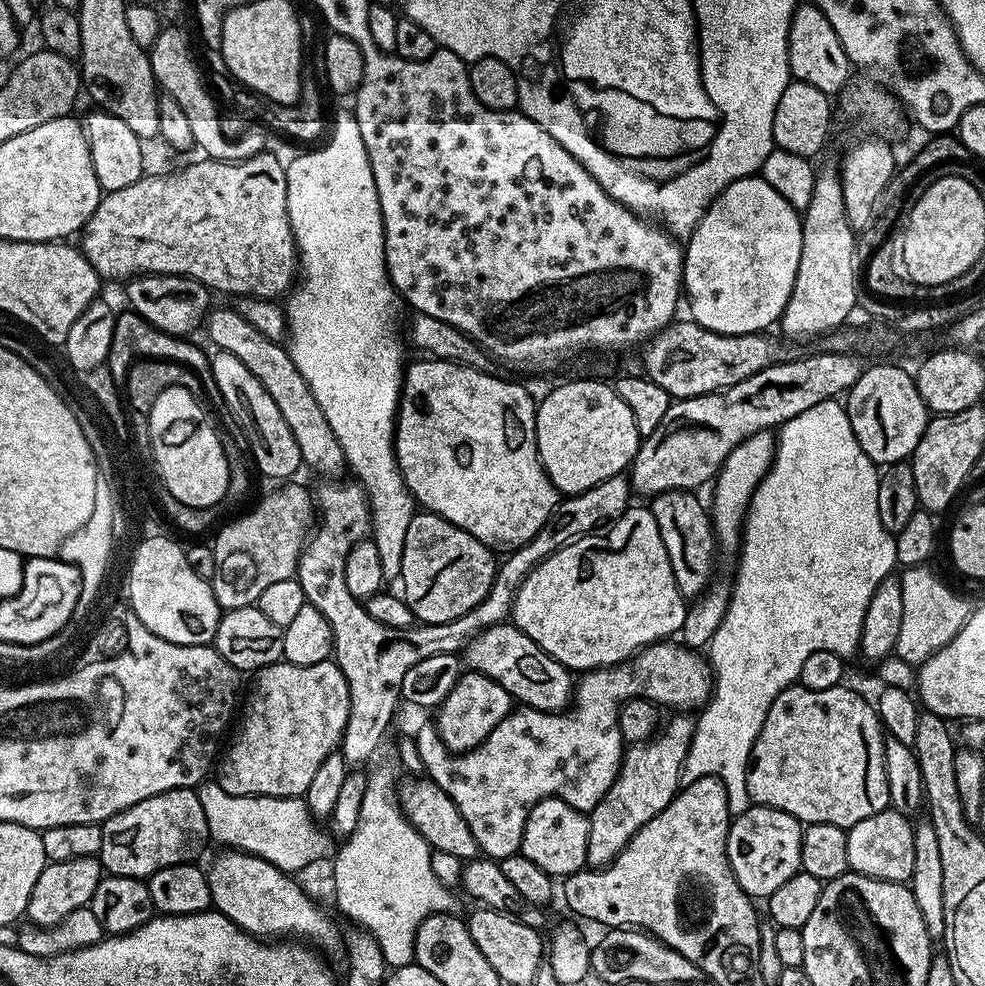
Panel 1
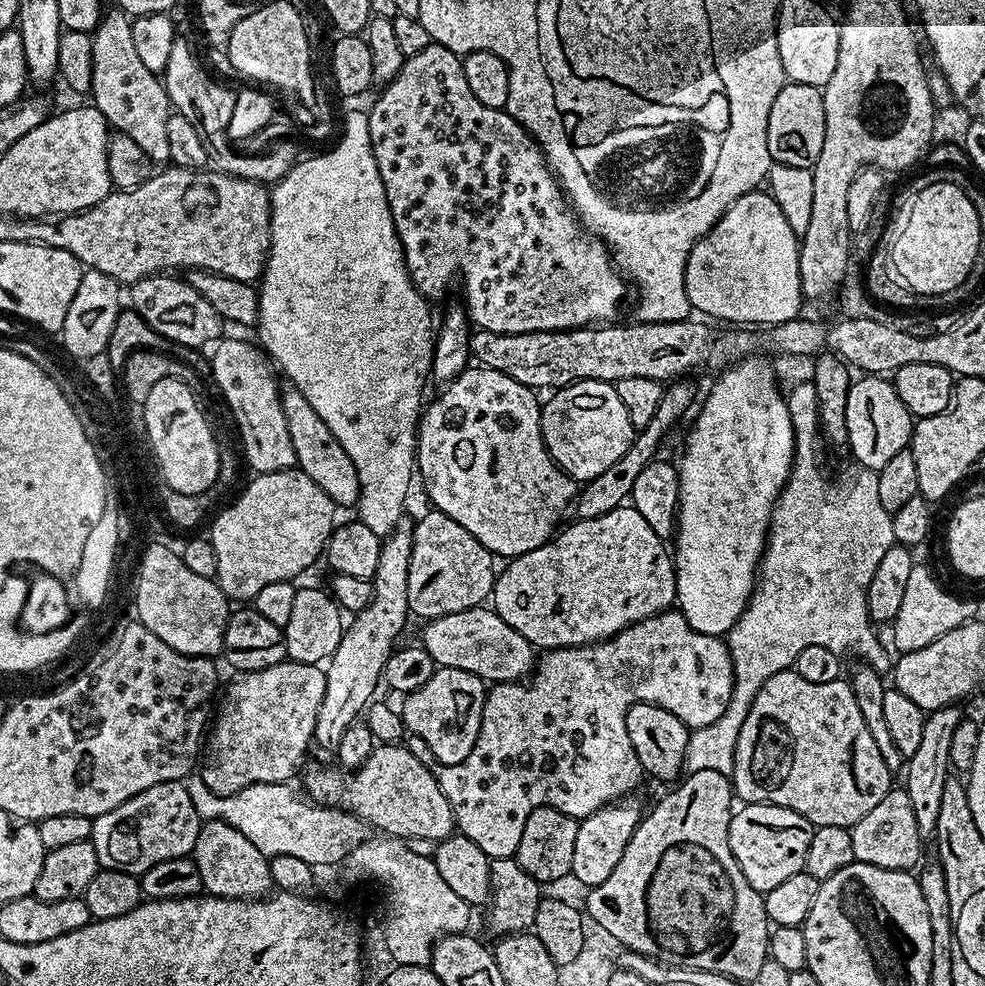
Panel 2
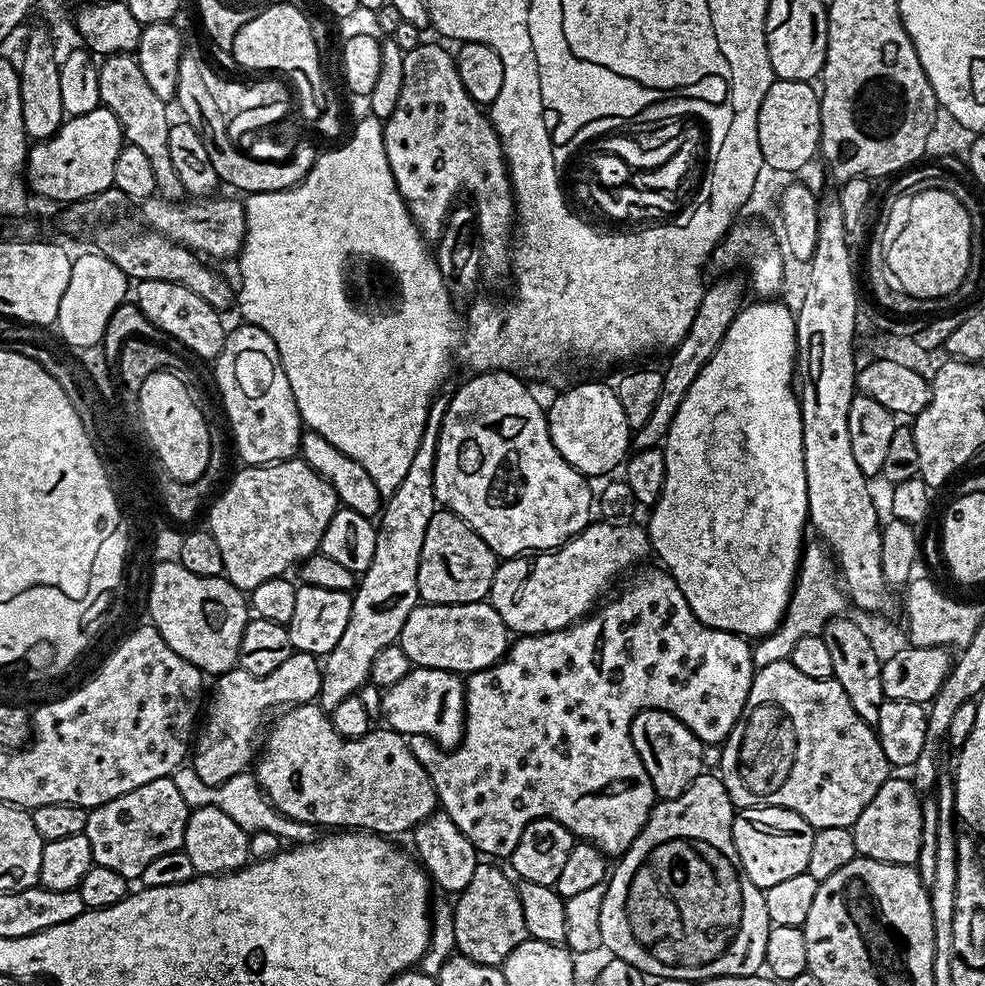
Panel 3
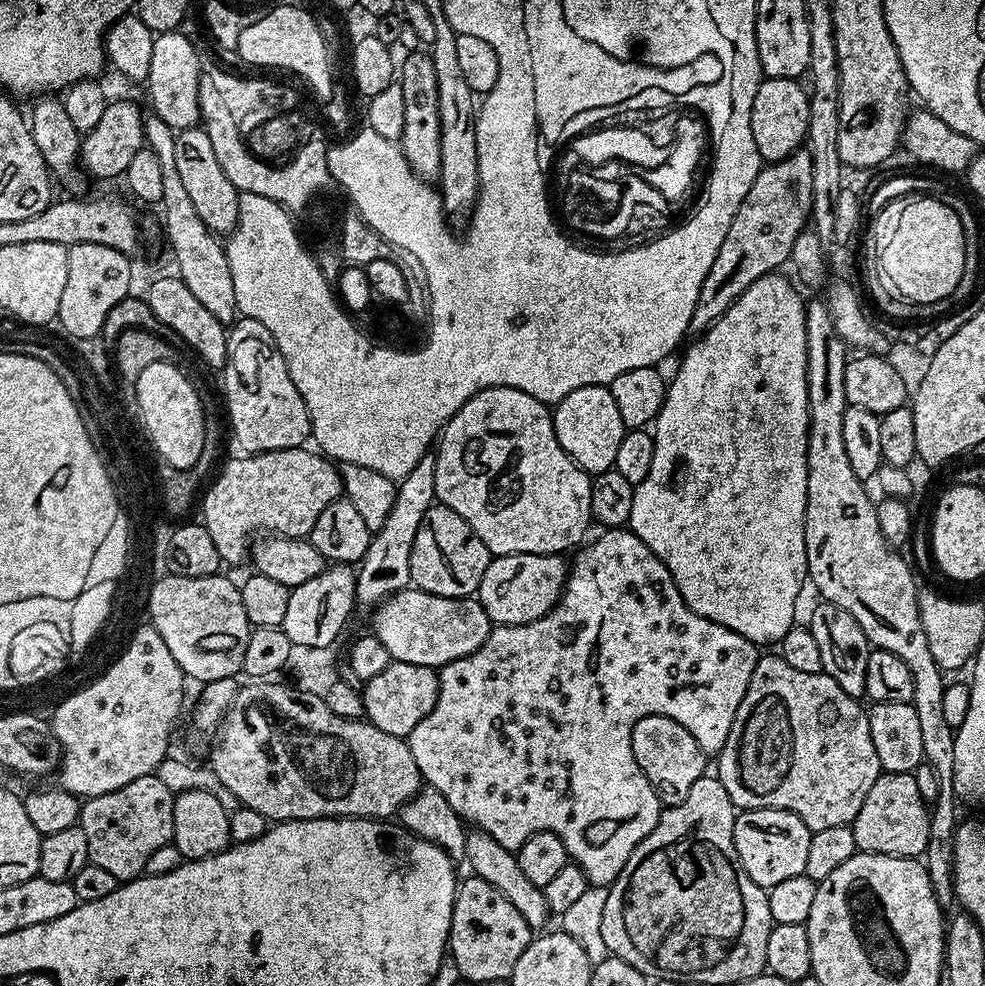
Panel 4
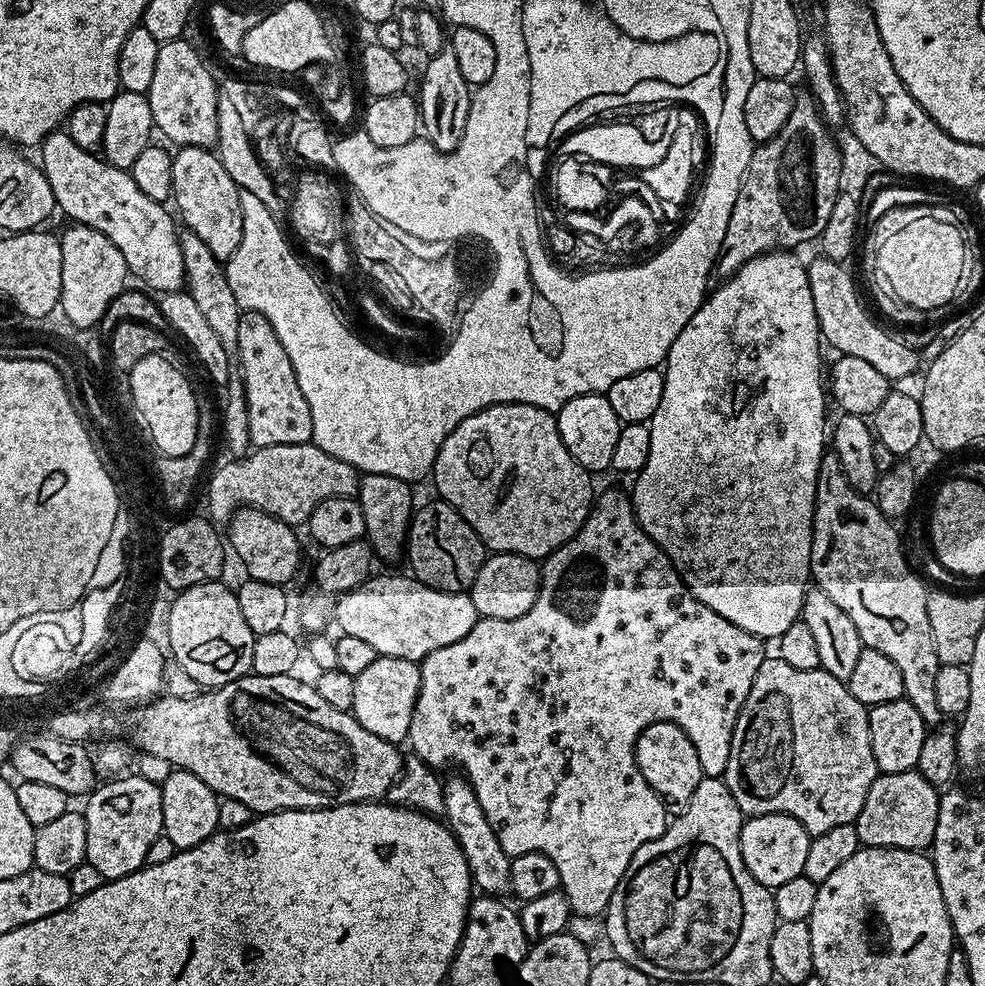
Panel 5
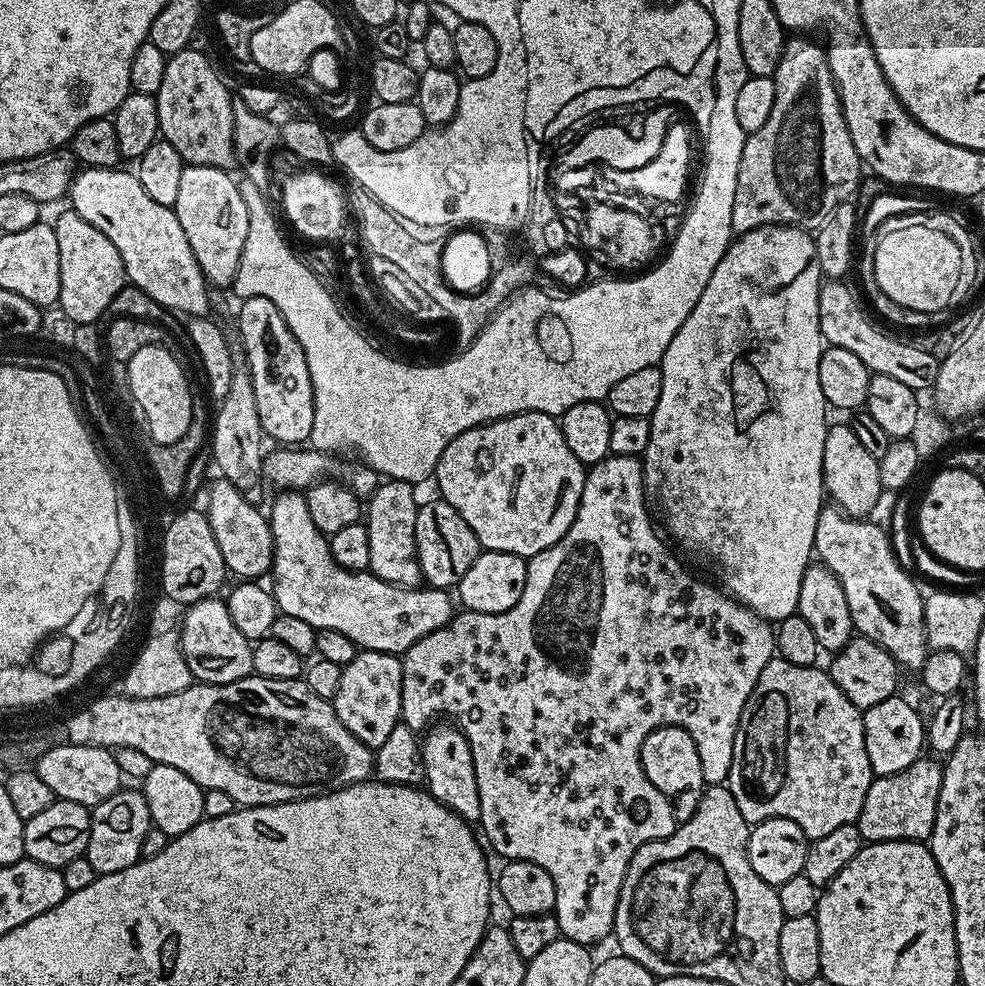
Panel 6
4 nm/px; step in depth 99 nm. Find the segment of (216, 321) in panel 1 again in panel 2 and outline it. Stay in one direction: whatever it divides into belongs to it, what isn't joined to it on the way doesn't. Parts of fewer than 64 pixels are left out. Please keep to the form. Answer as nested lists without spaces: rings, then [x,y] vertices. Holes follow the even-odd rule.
[[[288,386],[280,393],[282,410],[286,414],[286,430],[290,430],[290,442],[294,442],[294,454],[296,455],[296,467],[306,473],[326,494],[333,504],[341,509],[355,509],[360,503],[360,483],[358,482],[358,470],[354,470],[354,462],[350,454],[334,438],[334,430],[318,418],[318,410],[294,387]]]

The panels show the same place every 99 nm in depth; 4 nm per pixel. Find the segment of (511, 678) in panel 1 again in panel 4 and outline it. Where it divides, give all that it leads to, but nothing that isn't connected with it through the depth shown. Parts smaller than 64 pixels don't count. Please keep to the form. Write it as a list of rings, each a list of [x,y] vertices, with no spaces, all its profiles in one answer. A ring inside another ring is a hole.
[[[411,586],[394,593],[380,604],[374,613],[376,613],[376,617],[372,620],[371,631],[382,642],[382,646],[386,646],[386,650],[392,656],[393,661],[401,660],[437,670],[458,658],[477,652],[482,646],[482,642],[486,642],[489,632],[494,627],[492,621],[488,619],[486,610],[480,605],[479,599],[442,598],[434,594],[426,594],[421,588]]]

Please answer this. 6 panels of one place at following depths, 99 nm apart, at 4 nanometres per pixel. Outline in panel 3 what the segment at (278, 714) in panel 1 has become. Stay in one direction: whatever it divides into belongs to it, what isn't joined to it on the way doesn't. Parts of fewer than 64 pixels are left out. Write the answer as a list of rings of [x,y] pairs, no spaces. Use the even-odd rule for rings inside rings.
[[[293,651],[292,656],[286,658],[282,666],[278,666],[278,670],[270,670],[270,674],[265,676],[255,676],[239,666],[229,672],[219,673],[215,677],[216,689],[213,692],[211,689],[210,699],[190,752],[190,765],[195,774],[206,785],[217,787],[227,779],[243,773],[253,763],[254,753],[258,748],[256,735],[260,732],[264,715],[271,708],[284,710],[289,706],[315,701],[320,694],[321,669],[322,664],[317,657]]]

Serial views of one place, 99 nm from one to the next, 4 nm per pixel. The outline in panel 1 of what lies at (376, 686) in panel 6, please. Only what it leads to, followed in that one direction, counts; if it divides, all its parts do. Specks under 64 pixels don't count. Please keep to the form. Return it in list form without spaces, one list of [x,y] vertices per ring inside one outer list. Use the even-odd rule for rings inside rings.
[[[468,670],[460,676],[453,689],[435,709],[434,727],[449,752],[470,752],[491,734],[496,723],[506,715],[509,708],[510,697],[503,686],[493,682],[490,677],[483,676],[481,672]]]

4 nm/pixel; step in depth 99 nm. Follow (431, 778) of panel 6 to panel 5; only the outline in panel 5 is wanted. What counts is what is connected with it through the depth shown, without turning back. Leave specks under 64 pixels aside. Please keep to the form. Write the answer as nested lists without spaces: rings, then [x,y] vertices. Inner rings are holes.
[[[463,774],[452,776],[443,781],[444,785],[444,814],[452,833],[456,835],[456,841],[460,844],[462,854],[468,863],[468,872],[472,876],[472,883],[481,893],[499,897],[500,892],[507,893],[512,887],[510,882],[510,866],[512,857],[502,850],[498,842],[498,834],[494,834],[494,826],[486,818],[482,810],[482,802],[478,802],[478,794],[474,794],[474,786]]]

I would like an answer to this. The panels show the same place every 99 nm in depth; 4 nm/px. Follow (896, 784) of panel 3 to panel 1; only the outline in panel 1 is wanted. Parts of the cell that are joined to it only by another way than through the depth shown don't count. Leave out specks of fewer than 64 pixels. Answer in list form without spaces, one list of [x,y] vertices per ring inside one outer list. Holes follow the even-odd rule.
[[[889,806],[883,812],[870,814],[847,829],[846,858],[848,867],[854,872],[864,872],[879,880],[893,880],[895,884],[911,881],[914,874],[914,824],[909,817]]]

